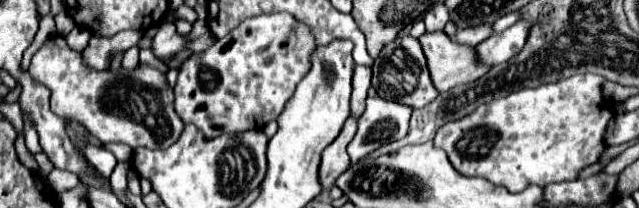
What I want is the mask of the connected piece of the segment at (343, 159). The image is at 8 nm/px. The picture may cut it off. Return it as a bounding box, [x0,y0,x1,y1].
[319,118,357,190]

